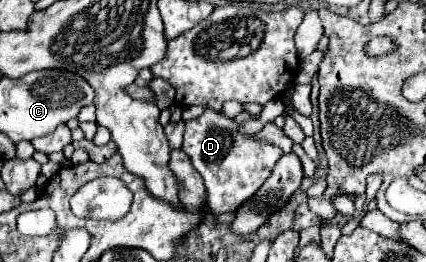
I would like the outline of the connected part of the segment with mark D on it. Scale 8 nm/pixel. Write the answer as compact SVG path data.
M205 108L201 118L185 122L185 140L181 150L191 158L193 168L201 174L207 186L207 202L211 214L235 212L241 202L247 202L269 178L275 162L281 158L283 150L267 142L251 140L239 134L239 124L219 112Z

